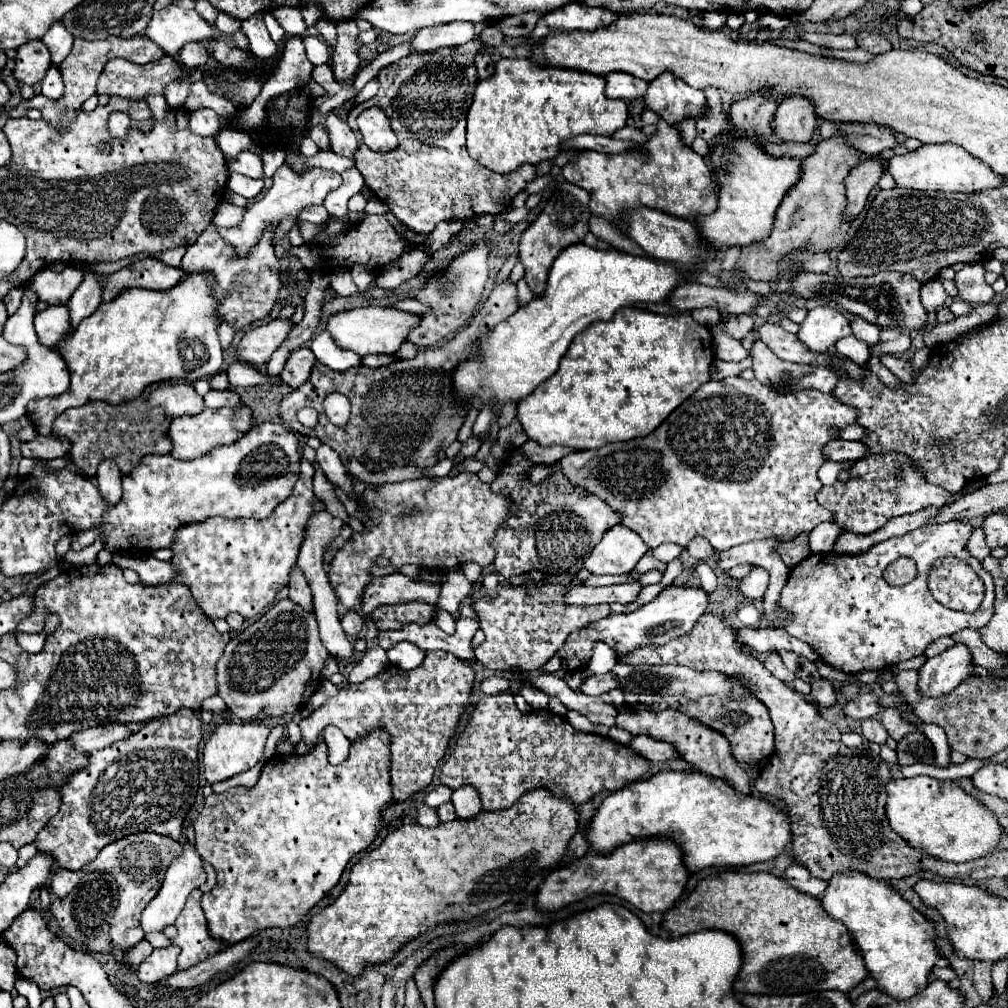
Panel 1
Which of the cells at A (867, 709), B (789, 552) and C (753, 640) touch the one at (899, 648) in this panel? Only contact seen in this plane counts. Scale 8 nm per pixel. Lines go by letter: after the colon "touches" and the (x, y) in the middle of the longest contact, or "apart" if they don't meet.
A: apart
B: touches (801, 561)
C: touches (801, 640)

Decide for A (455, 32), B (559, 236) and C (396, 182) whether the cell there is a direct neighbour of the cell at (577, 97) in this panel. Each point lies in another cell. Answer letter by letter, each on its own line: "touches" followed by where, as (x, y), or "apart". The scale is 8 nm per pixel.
A: apart
B: apart
C: touches (475, 159)

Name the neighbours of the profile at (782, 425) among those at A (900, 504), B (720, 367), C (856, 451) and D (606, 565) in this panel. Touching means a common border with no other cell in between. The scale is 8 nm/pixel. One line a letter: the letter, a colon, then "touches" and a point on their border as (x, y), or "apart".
A: touches (823, 505)
B: touches (724, 378)
C: touches (824, 446)
D: touches (636, 533)

